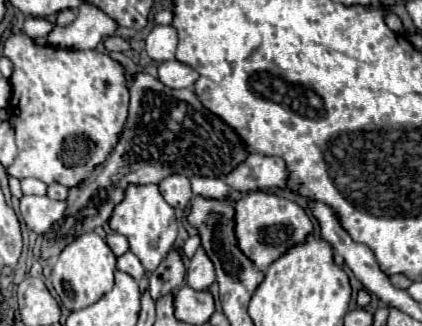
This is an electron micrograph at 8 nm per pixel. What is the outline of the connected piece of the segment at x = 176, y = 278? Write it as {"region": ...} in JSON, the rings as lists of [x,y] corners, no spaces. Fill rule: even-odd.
{"region":[[[171,250],[169,256],[159,264],[159,268],[149,276],[149,294],[157,302],[163,294],[175,292],[185,278],[185,268],[181,256]]]}

